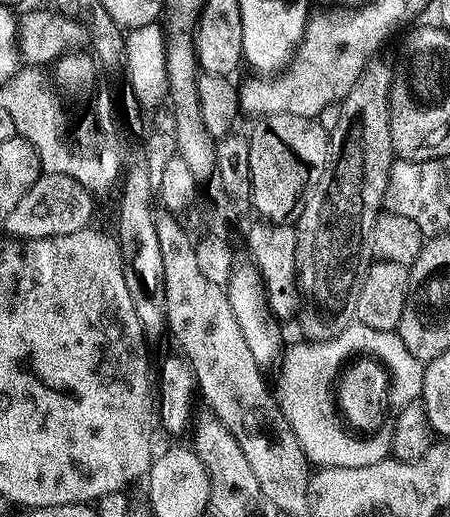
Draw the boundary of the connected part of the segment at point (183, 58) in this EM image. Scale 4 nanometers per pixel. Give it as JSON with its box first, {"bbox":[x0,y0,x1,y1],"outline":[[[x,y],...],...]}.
{"bbox":[166,32,215,179],"outline":[[[189,32],[170,33],[166,38],[166,85],[168,105],[176,115],[174,143],[177,156],[188,162],[192,175],[206,179],[215,172],[215,138],[210,137],[200,119],[200,95],[198,94],[198,56],[194,50],[194,39]]]}

